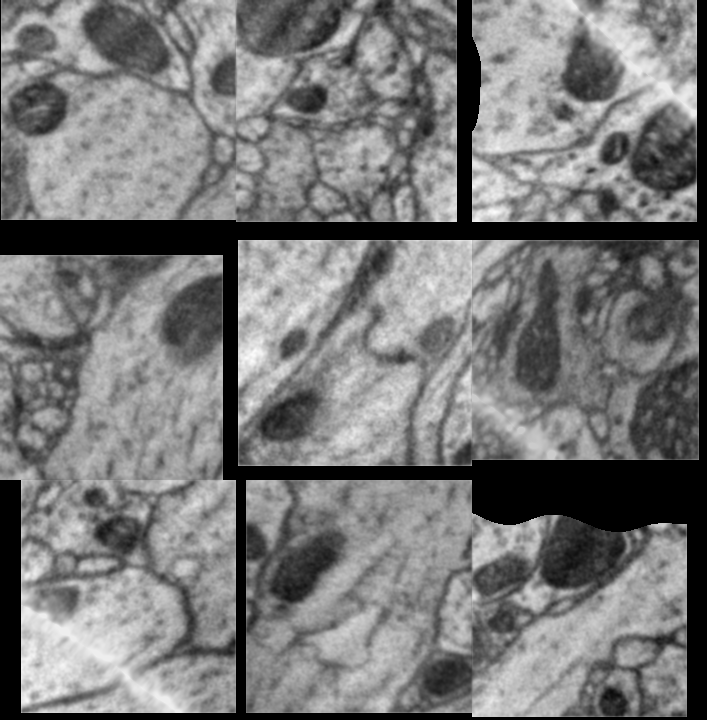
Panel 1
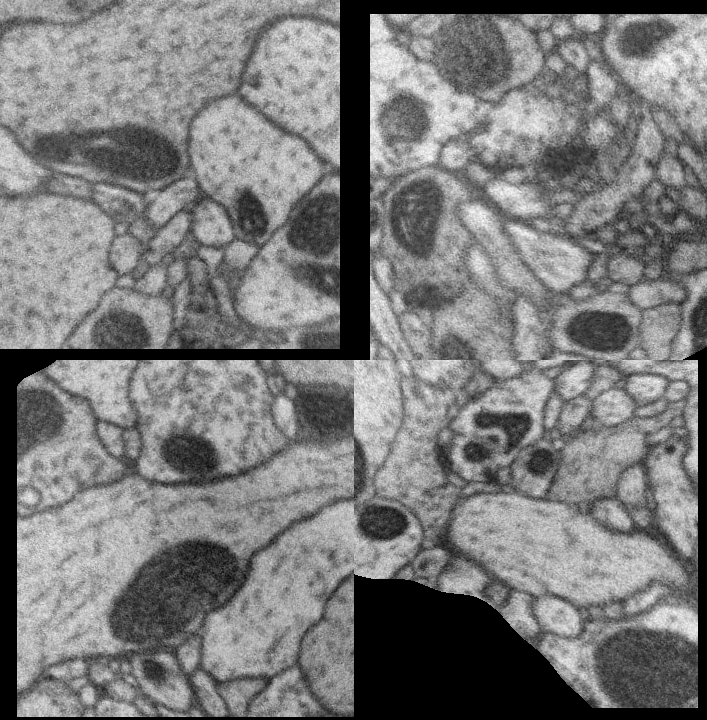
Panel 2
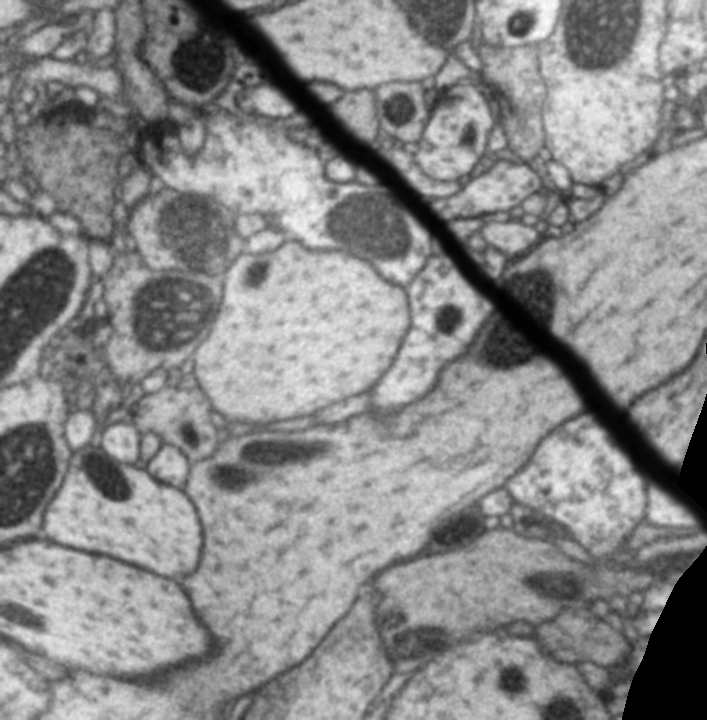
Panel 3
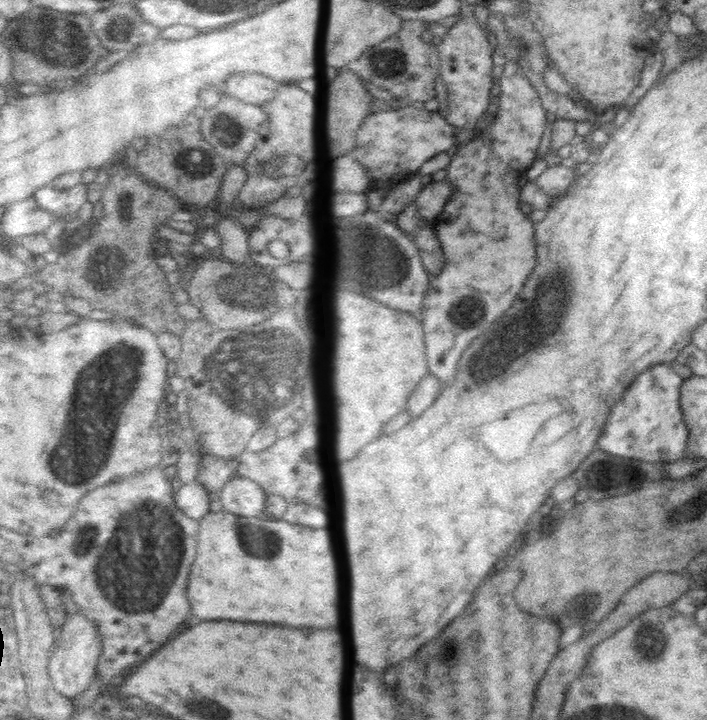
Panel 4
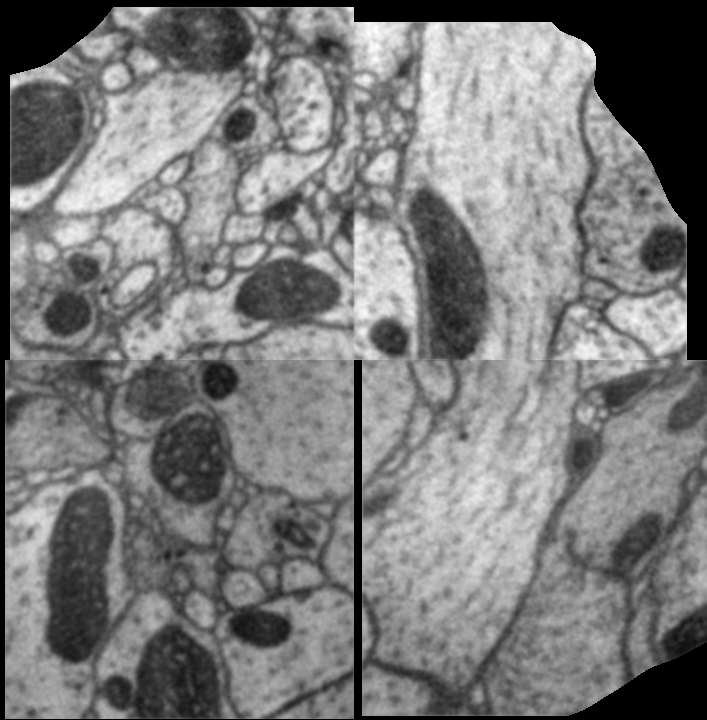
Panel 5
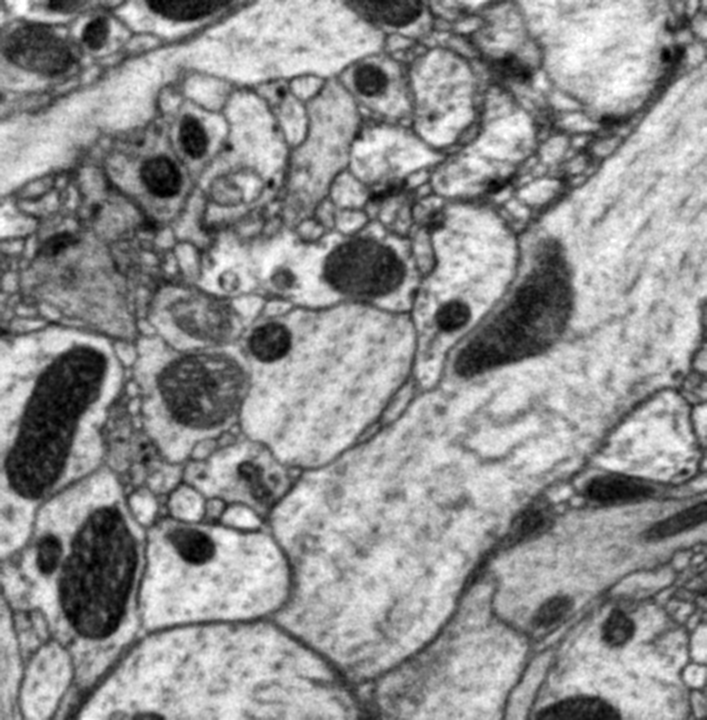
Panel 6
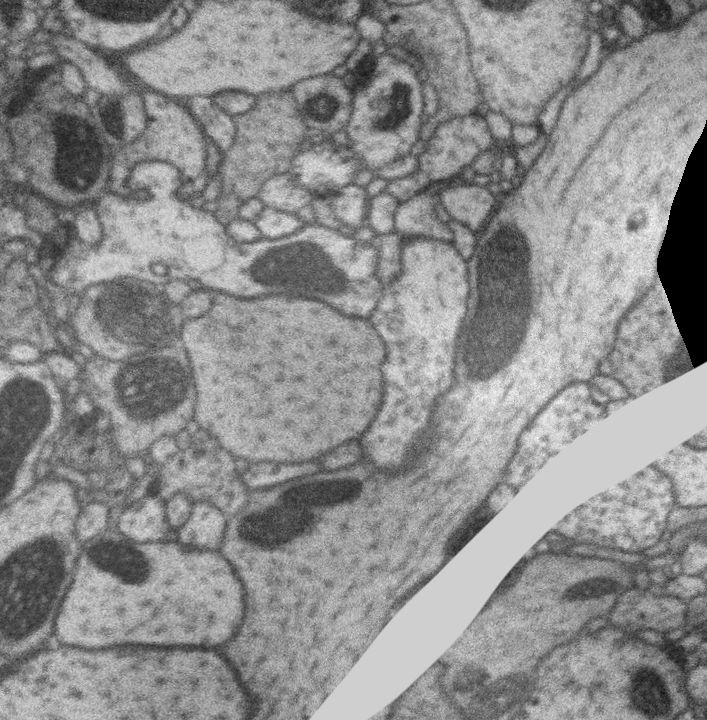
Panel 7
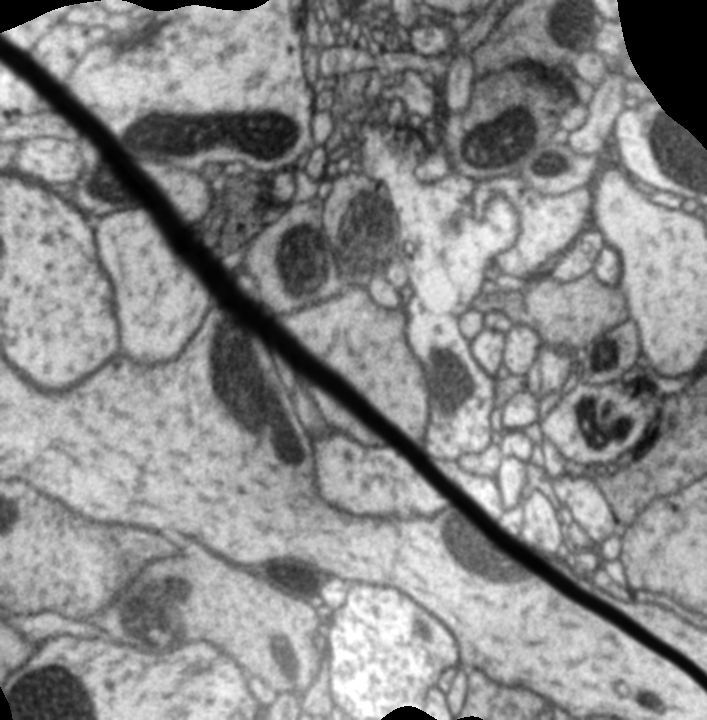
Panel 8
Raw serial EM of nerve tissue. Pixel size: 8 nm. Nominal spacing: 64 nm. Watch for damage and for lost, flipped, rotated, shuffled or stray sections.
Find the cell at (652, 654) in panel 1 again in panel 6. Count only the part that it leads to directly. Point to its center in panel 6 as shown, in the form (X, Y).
(209, 91)

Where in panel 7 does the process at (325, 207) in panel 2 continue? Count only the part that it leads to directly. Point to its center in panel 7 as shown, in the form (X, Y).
(11, 575)

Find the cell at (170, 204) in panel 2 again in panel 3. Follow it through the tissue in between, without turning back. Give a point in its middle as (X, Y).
(171, 465)

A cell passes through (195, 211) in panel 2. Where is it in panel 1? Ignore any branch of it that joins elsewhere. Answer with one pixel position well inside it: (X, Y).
(32, 561)

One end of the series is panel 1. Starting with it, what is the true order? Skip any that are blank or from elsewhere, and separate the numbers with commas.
1, 4, 6, 5, 3, 7, 8, 2

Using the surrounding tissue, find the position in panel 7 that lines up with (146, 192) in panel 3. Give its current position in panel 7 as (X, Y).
(71, 299)

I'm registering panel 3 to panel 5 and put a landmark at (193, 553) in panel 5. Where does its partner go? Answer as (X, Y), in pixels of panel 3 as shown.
(106, 389)

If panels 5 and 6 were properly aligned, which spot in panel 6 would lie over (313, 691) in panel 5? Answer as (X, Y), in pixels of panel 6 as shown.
(207, 618)

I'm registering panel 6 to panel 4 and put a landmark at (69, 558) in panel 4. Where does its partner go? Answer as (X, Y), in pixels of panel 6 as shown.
(34, 581)

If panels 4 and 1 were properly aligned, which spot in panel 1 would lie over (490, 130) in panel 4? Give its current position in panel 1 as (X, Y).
(434, 121)

